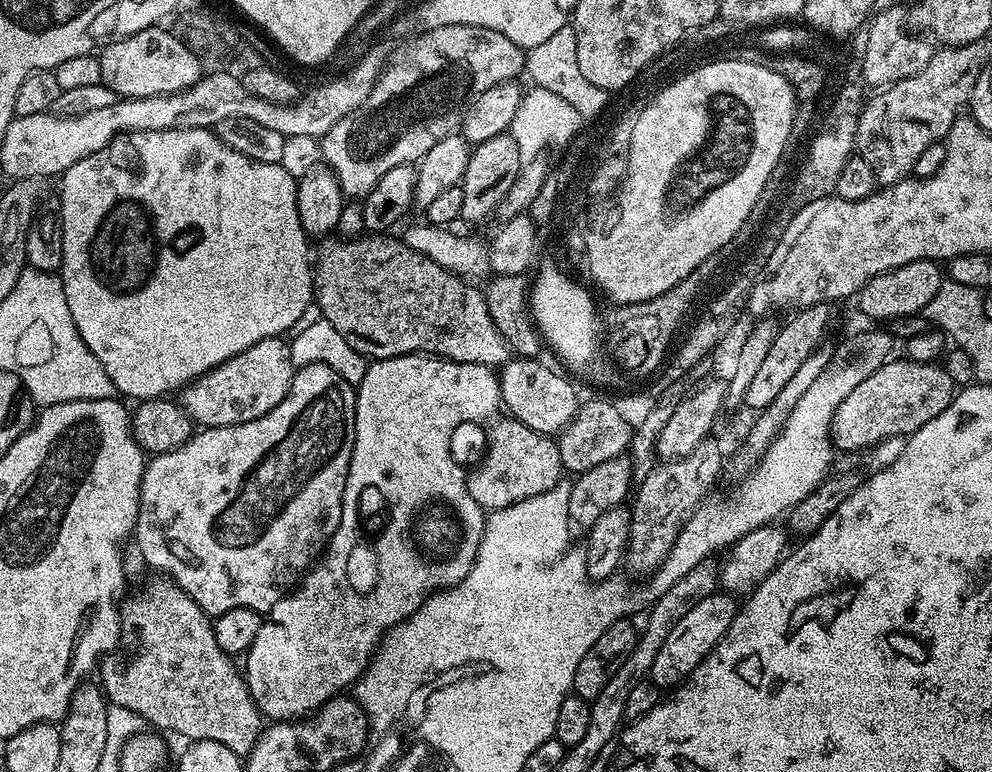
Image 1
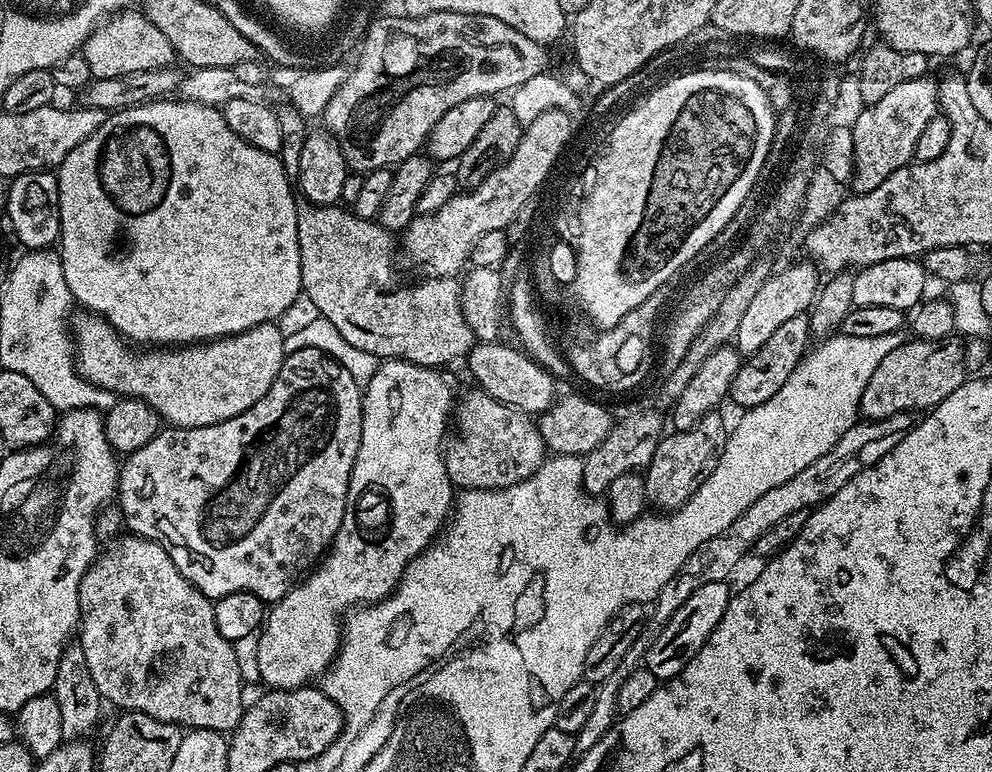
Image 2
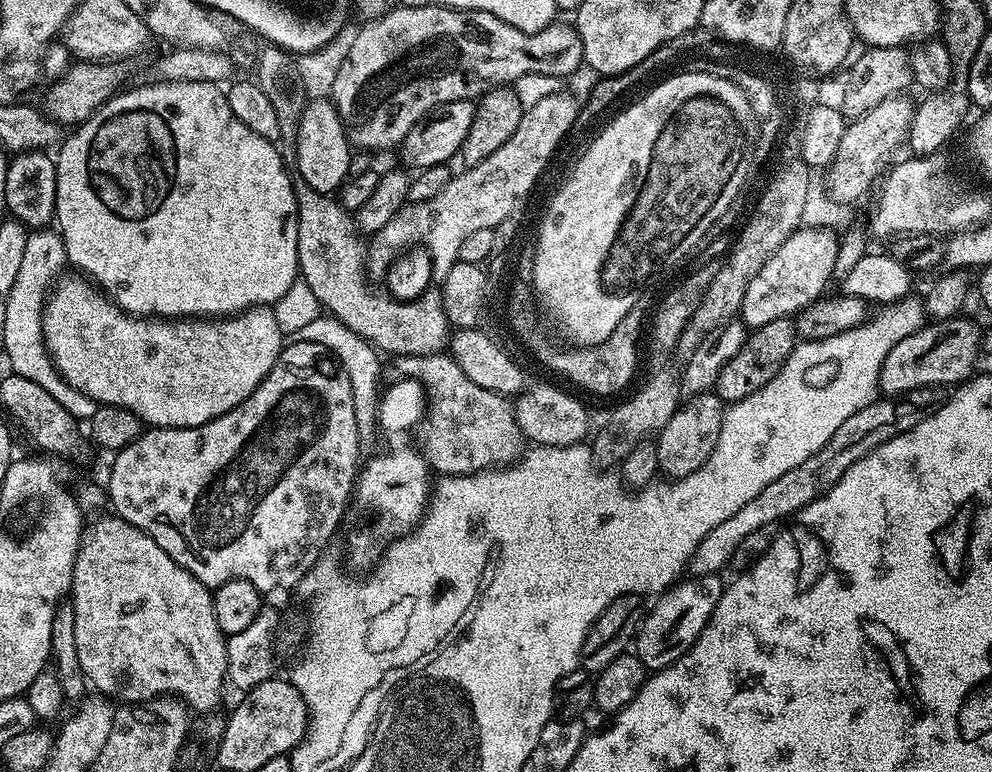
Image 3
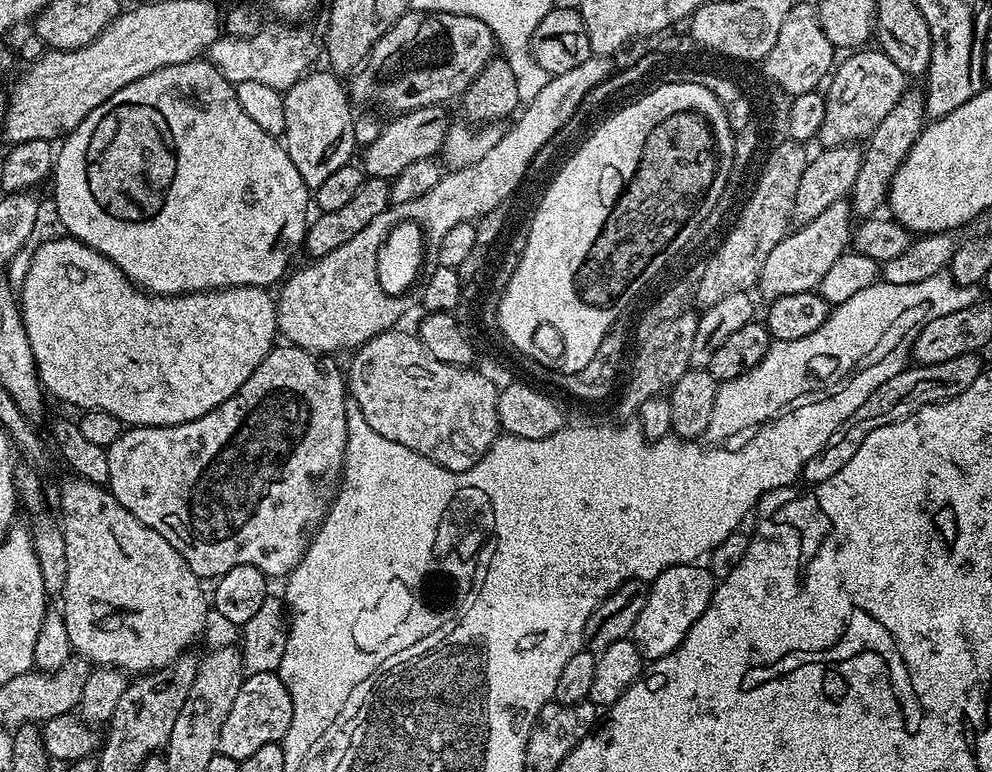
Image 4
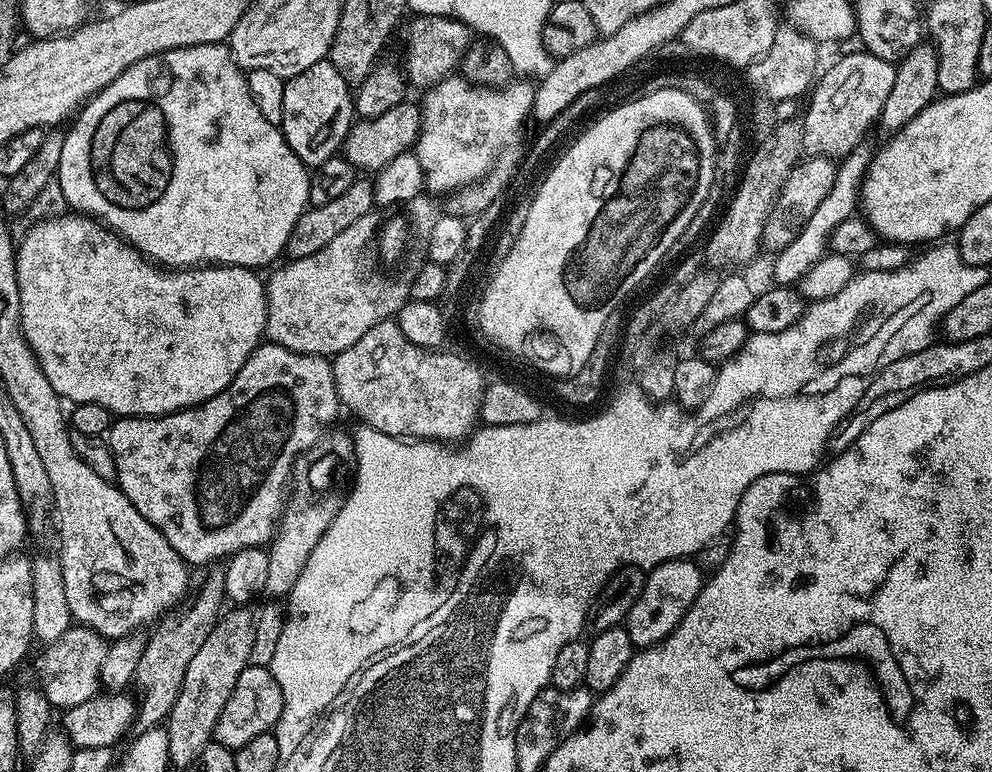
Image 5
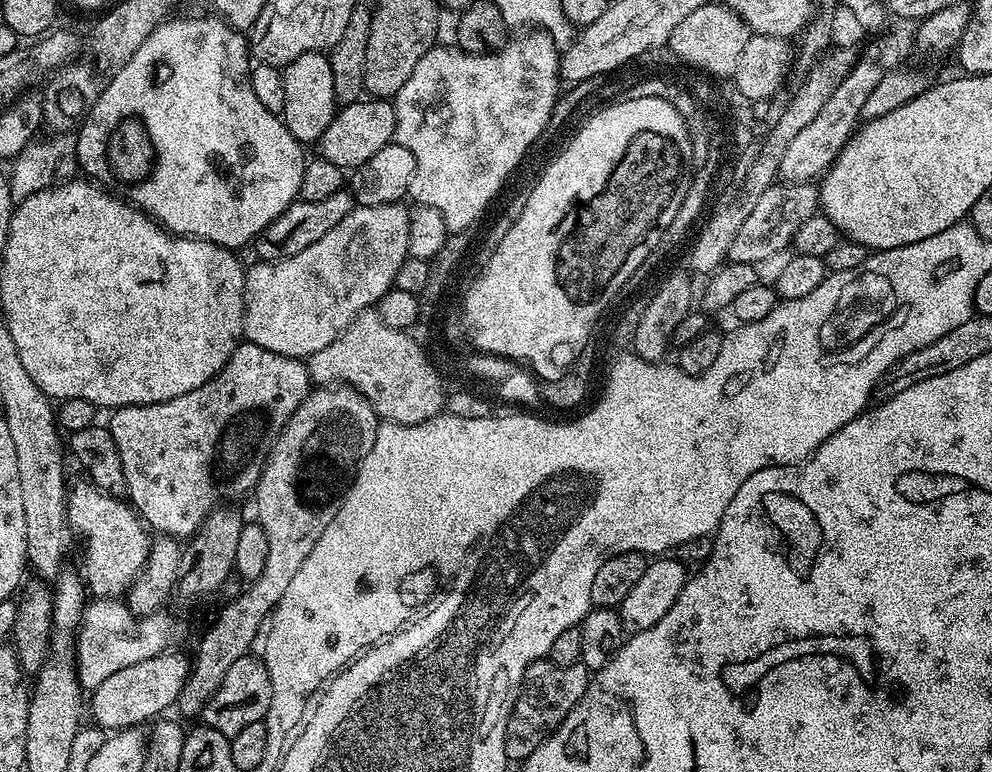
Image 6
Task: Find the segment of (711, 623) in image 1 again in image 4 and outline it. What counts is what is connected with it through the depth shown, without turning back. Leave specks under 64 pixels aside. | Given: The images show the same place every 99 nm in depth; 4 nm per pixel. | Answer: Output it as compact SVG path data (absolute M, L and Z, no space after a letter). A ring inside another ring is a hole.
M703 563L675 564L648 584L646 606L642 606L642 614L638 614L638 622L634 622L631 639L640 648L640 655L645 661L651 662L670 654L686 638L690 626L702 618L706 606L716 589L717 579L711 567Z

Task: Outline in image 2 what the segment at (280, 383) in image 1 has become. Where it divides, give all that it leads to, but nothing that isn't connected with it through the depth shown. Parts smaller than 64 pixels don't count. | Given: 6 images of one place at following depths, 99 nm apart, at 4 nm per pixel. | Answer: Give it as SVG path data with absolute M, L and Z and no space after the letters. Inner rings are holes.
M80 314L76 321L71 321L70 335L74 341L76 369L80 371L83 380L89 380L95 388L115 392L117 397L133 396L146 402L160 415L165 425L173 428L197 428L226 422L226 418L234 418L250 410L250 406L254 406L254 402L258 402L258 398L262 398L262 394L266 394L266 390L274 386L274 378L278 378L278 370L282 370L286 355L285 333L280 332L280 326L276 322L259 324L233 336L222 336L219 340L187 346L156 346L151 350L136 351L102 317Z

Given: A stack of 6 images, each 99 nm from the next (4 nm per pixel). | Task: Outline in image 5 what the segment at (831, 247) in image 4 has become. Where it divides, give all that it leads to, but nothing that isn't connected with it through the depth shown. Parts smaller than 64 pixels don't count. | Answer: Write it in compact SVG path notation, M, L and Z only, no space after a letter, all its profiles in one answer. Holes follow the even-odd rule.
M869 134L862 137L850 154L844 156L837 163L834 184L832 184L829 193L819 207L817 207L815 213L810 217L810 220L808 220L796 240L788 245L786 249L777 253L775 257L776 276L777 281L781 285L797 283L804 276L806 270L825 255L829 245L829 237L834 228L840 222L844 222L844 220L855 215L859 205L860 184L878 147L878 141L875 140L874 136Z

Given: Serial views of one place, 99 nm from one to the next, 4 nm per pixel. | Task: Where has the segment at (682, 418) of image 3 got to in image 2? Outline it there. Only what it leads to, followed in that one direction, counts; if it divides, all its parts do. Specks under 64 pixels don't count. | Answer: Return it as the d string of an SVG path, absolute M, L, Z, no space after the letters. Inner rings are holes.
M719 411L707 412L694 426L685 432L673 431L661 440L658 450L654 450L654 458L648 463L644 485L649 505L657 504L660 510L681 508L692 497L706 478L718 466L722 458L722 450L730 435L729 425L724 425Z

